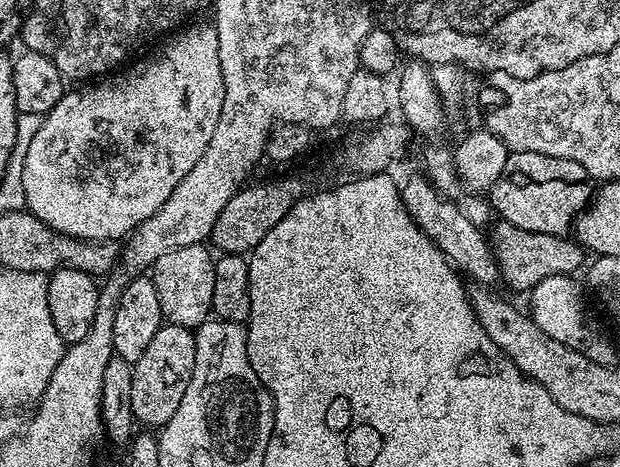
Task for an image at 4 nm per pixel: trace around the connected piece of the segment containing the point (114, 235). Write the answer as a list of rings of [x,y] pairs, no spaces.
[[[209,22],[206,23],[200,24],[199,27],[183,26],[165,40],[167,43],[163,47],[155,46],[153,48],[155,51],[151,55],[143,54],[141,56],[143,59],[139,63],[131,62],[89,85],[79,86],[82,87],[79,91],[67,90],[63,94],[62,100],[44,116],[40,129],[36,131],[36,135],[28,146],[27,156],[24,158],[23,183],[29,214],[36,216],[41,223],[48,224],[54,231],[77,239],[105,243],[125,240],[131,231],[137,231],[138,226],[145,219],[152,217],[152,213],[162,208],[164,201],[172,197],[172,191],[176,189],[176,185],[180,185],[180,181],[188,177],[192,165],[200,161],[204,149],[208,149],[208,141],[212,141],[212,132],[216,130],[216,121],[220,121],[220,109],[224,105],[226,90],[224,89],[224,73],[220,73],[218,29]]]

